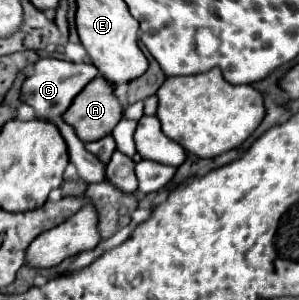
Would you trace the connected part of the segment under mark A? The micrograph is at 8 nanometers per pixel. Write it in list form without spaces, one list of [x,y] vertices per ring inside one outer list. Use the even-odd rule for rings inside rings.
[[[98,77],[74,97],[74,103],[64,113],[64,121],[74,127],[84,143],[88,143],[110,135],[122,119],[122,111],[124,107],[112,95],[112,85]]]

